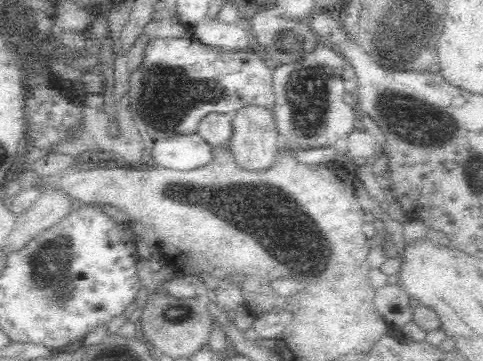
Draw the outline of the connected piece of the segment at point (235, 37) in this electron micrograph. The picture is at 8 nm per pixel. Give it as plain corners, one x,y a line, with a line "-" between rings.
200,20
200,23
194,25
194,39
205,43
206,45
216,45
218,47
233,49
234,51
250,48
250,37
255,39
253,33
242,33
238,25
230,25
224,21

